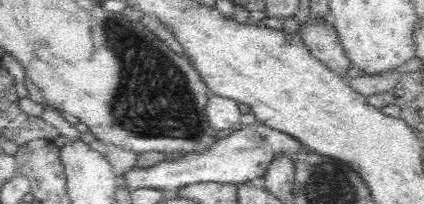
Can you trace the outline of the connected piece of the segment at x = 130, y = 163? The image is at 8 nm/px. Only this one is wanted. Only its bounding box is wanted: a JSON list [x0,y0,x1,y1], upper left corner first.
[74,122,139,176]

